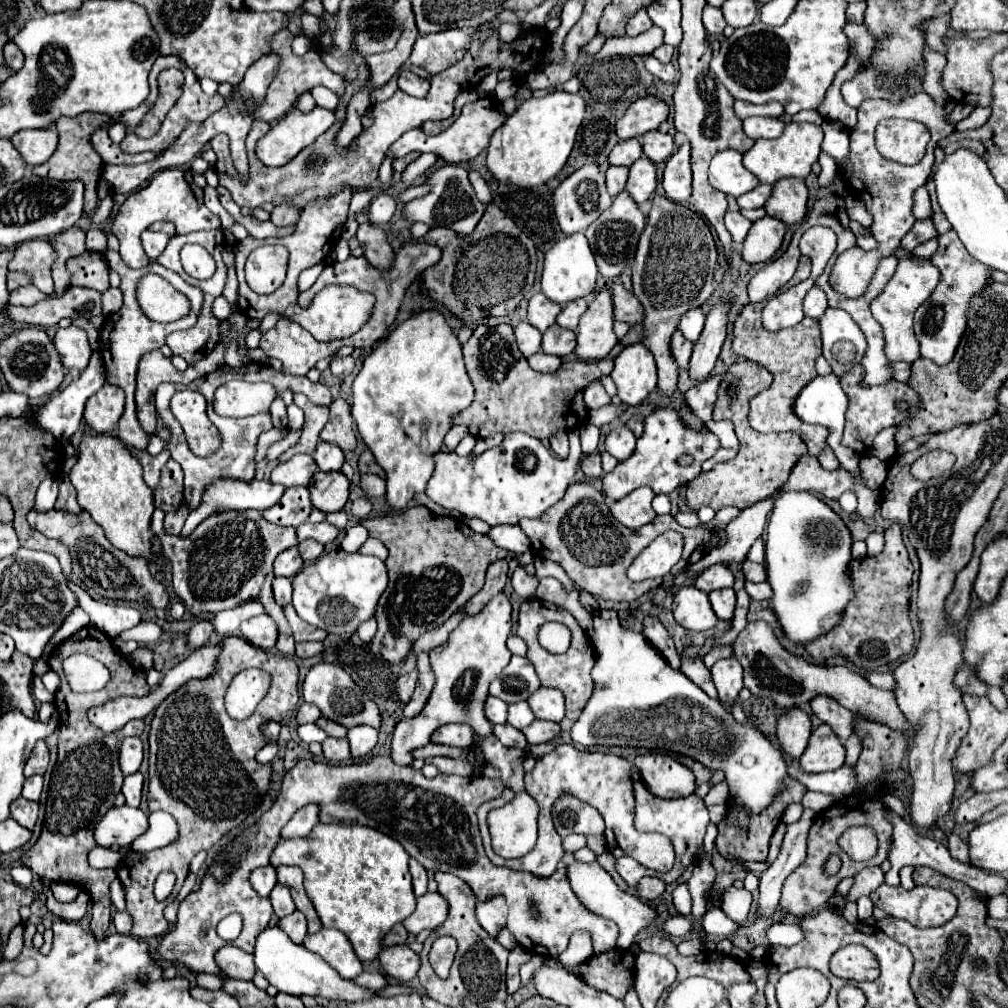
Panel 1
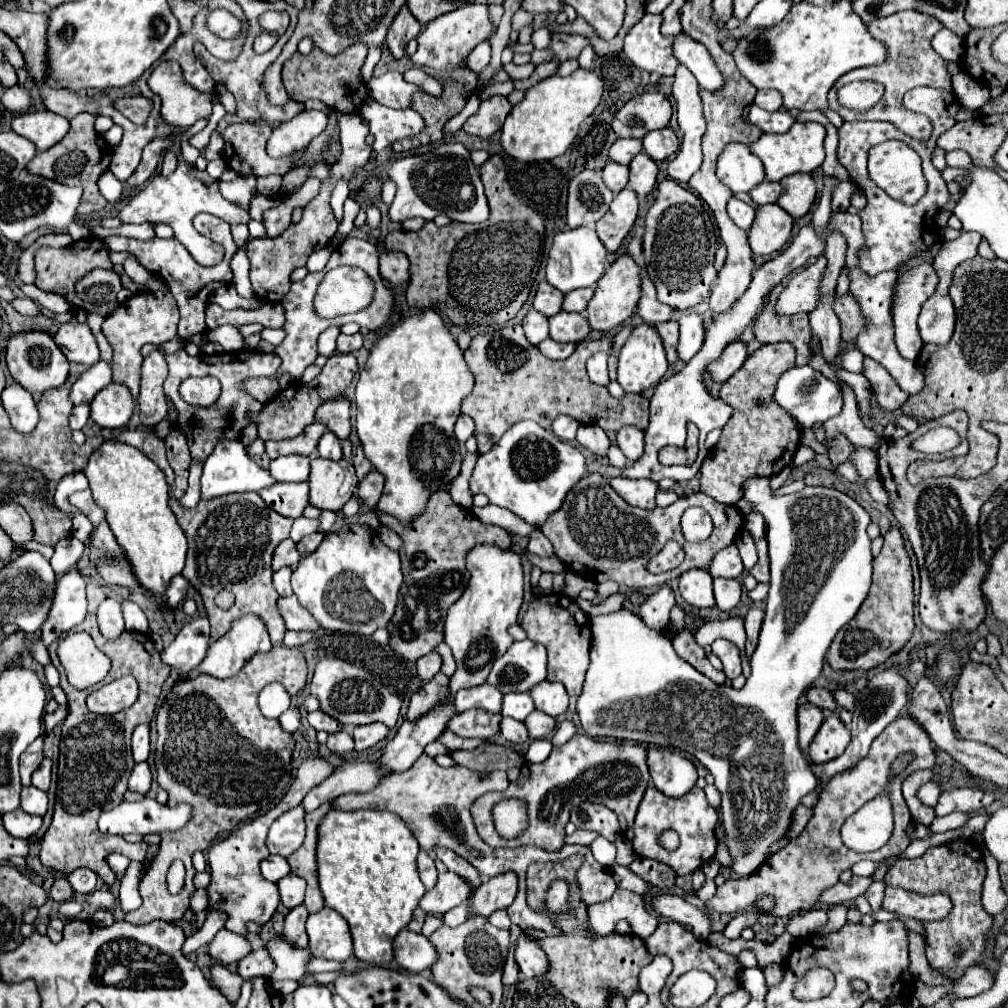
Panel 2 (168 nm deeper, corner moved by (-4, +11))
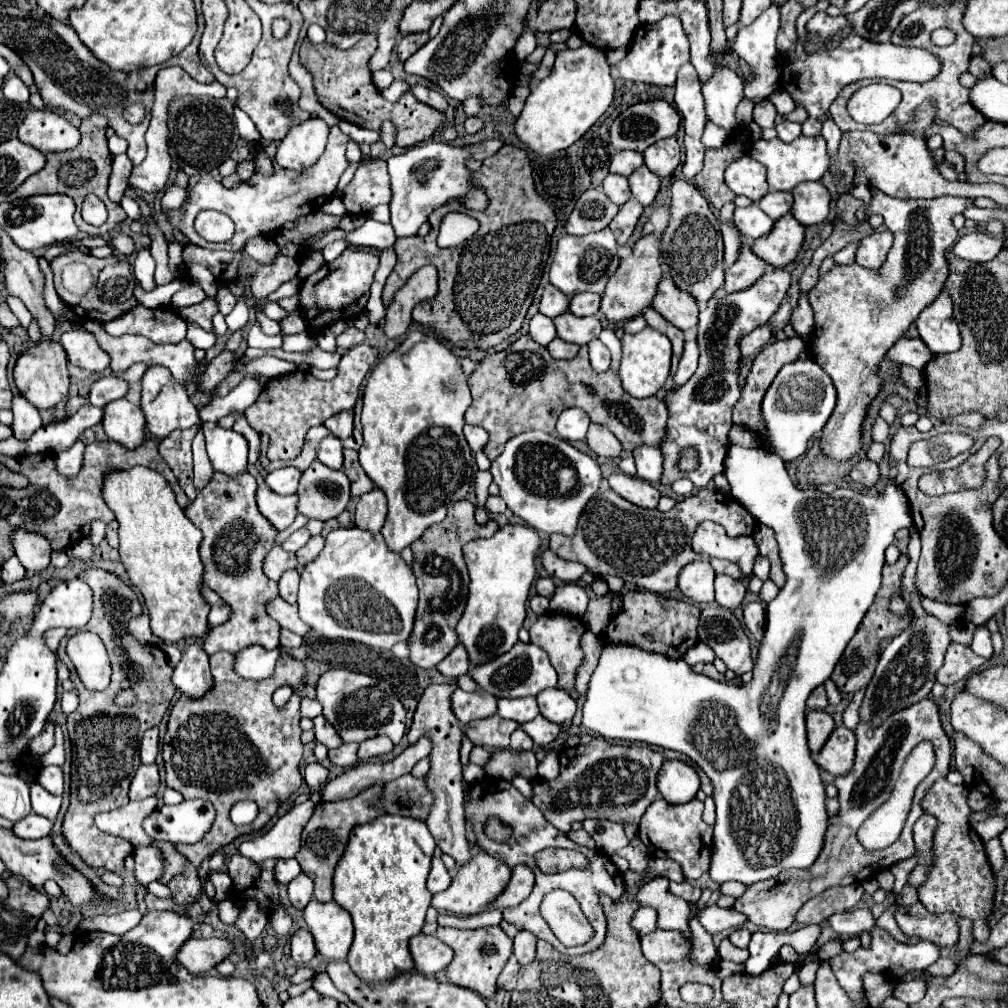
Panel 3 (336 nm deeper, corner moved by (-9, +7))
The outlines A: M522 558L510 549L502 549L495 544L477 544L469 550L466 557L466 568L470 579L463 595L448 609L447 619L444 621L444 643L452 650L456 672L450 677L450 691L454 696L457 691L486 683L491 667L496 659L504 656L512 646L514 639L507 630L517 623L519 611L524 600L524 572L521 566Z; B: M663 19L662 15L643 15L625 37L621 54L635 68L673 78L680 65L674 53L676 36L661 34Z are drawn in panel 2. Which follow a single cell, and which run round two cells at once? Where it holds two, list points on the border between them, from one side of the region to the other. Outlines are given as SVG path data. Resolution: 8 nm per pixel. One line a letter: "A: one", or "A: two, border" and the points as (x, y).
A: one
B: one

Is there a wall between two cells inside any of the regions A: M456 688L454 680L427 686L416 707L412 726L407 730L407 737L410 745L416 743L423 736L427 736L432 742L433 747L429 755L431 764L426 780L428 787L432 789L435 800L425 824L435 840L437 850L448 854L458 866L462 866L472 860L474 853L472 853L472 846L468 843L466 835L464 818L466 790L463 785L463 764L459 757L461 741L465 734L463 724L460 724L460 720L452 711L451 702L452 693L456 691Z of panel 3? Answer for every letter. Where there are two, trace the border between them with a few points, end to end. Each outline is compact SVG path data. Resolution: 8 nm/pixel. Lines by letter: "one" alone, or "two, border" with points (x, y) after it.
A: one

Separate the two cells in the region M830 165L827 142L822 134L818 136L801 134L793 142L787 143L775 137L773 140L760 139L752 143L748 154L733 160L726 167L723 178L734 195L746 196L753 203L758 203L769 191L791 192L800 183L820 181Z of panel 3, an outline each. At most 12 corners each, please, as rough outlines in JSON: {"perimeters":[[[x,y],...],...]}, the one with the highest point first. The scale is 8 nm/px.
{"perimeters":[[[756,140],[748,154],[765,166],[770,191],[820,181],[827,142]],[[749,154],[723,178],[734,195],[758,203],[770,191],[765,166]]]}

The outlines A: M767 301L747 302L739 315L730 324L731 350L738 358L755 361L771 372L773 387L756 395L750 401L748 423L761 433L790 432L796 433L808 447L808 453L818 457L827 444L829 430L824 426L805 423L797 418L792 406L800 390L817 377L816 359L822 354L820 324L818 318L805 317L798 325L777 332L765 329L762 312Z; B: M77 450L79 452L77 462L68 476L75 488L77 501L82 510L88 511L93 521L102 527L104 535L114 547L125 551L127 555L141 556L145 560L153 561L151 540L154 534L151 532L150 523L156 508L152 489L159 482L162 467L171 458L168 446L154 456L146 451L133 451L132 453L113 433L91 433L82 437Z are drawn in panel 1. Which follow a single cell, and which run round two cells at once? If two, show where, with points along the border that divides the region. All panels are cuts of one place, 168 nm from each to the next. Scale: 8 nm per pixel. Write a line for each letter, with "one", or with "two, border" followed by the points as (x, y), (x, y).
A: one
B: two, border (132, 453), (140, 462), (141, 476), (151, 489)

